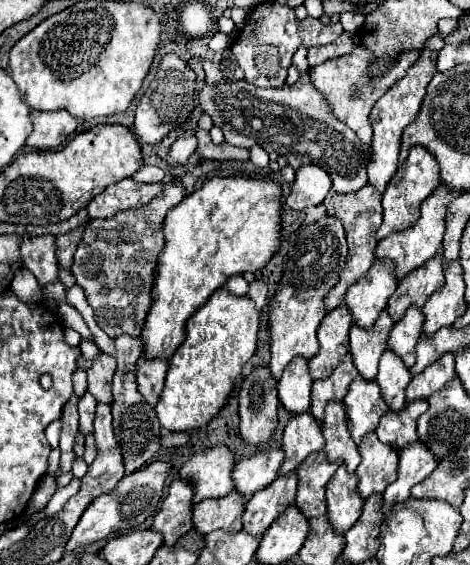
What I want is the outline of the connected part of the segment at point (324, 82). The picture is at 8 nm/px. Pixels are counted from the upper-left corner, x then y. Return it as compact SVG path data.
M357 46L351 54L333 58L333 60L323 62L323 64L319 64L319 66L315 66L315 68L309 70L311 82L315 84L315 88L317 88L319 92L327 94L327 102L331 102L333 114L335 114L341 122L345 122L345 124L359 136L359 140L365 144L365 154L367 154L367 156L369 156L369 142L371 142L371 128L367 126L367 116L369 116L369 112L371 112L375 100L377 100L379 96L383 96L383 94L391 88L391 84L395 84L395 82L403 76L403 72L405 72L419 56L420 51L405 50L405 52L401 52L401 54L393 60L393 64L387 66L387 72L381 74L379 78L375 78L375 82L371 82L369 76L367 76L367 68L369 68L369 64L371 64L369 60L371 60L373 56L369 56L369 52L367 52L365 48L361 48L361 46Z

